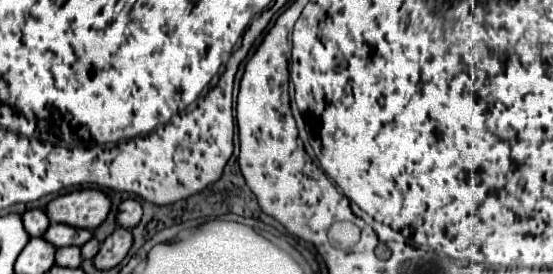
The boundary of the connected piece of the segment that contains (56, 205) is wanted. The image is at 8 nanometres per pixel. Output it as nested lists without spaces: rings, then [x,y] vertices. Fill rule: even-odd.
[[[76,189],[46,205],[52,223],[68,223],[84,229],[96,229],[108,217],[110,209],[112,201],[100,189]]]

